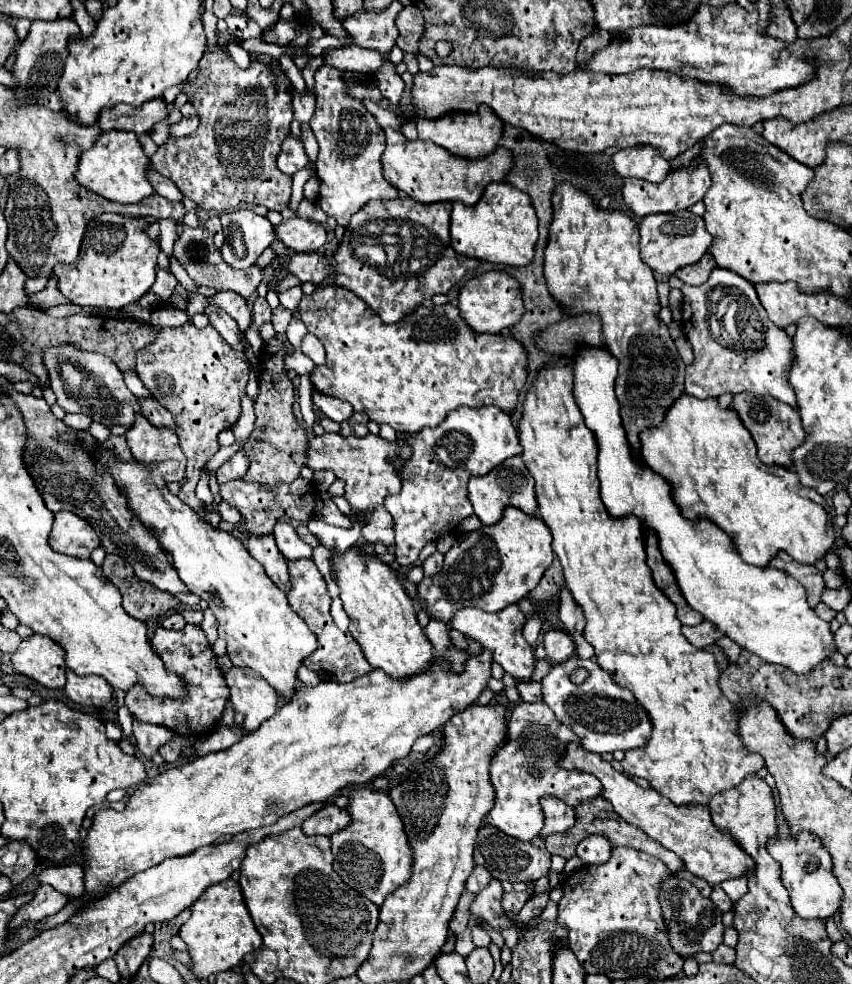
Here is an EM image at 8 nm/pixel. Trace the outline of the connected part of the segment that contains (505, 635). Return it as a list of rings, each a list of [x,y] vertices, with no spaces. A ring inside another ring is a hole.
[[[515,604],[501,612],[495,612],[495,614],[489,614],[489,612],[477,610],[477,608],[463,608],[463,610],[457,610],[457,614],[451,620],[451,628],[459,630],[461,634],[469,636],[471,640],[479,642],[481,646],[493,650],[495,662],[501,664],[507,674],[511,674],[513,678],[517,678],[525,684],[531,684],[531,676],[533,676],[537,658],[533,654],[533,648],[523,638],[523,630],[521,630],[523,624],[525,624],[525,614]]]

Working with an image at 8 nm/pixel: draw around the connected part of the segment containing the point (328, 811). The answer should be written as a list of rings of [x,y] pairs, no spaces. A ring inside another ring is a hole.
[[[327,804],[325,808],[317,810],[317,814],[311,814],[305,822],[303,822],[303,832],[307,836],[331,836],[333,832],[345,828],[349,824],[349,814],[343,808],[337,808],[333,804]]]

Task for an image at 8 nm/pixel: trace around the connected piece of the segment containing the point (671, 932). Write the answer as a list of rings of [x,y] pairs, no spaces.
[[[675,874],[669,876],[661,884],[659,904],[667,926],[667,938],[675,954],[683,954],[683,958],[689,958],[695,952],[713,952],[723,942],[723,912],[717,910],[717,906],[713,906],[709,898],[703,898],[701,892],[689,880],[677,878]]]

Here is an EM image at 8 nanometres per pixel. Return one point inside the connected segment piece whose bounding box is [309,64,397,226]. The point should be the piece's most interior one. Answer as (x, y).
(350, 143)

